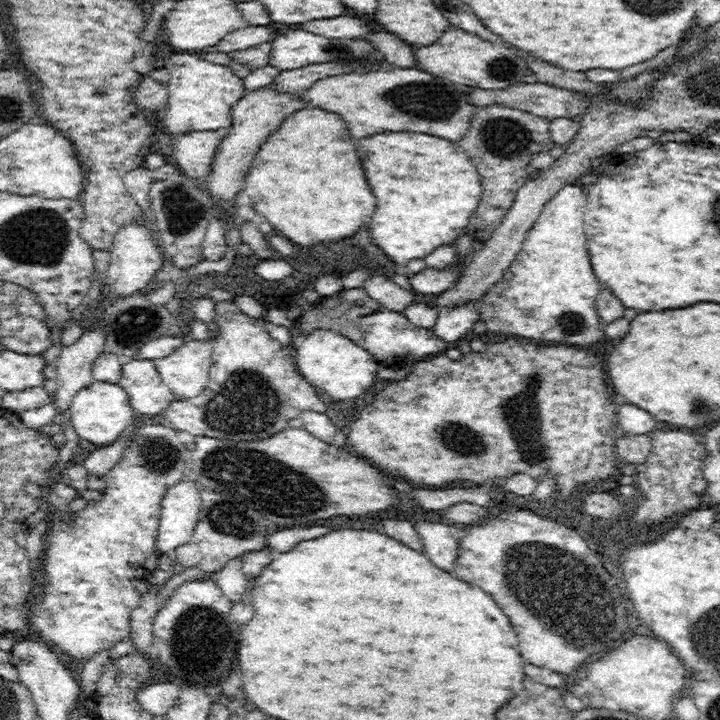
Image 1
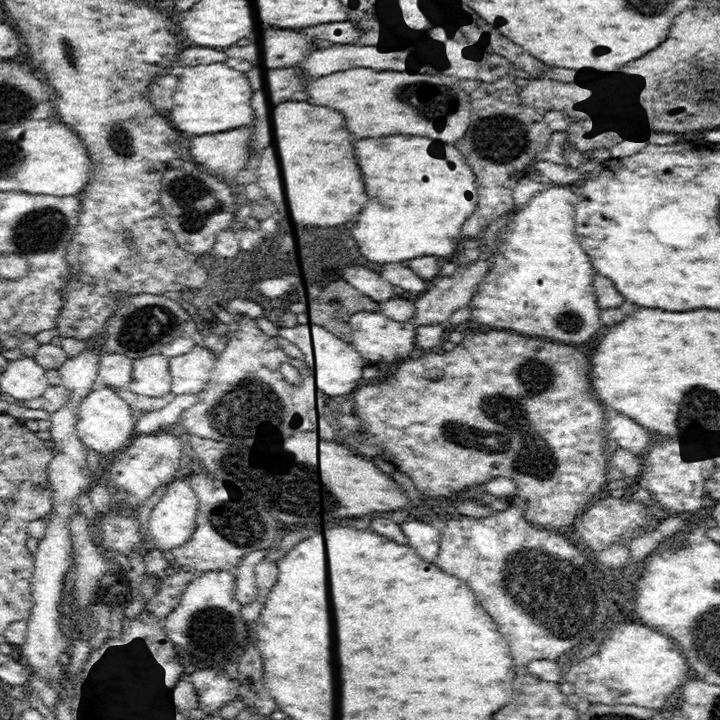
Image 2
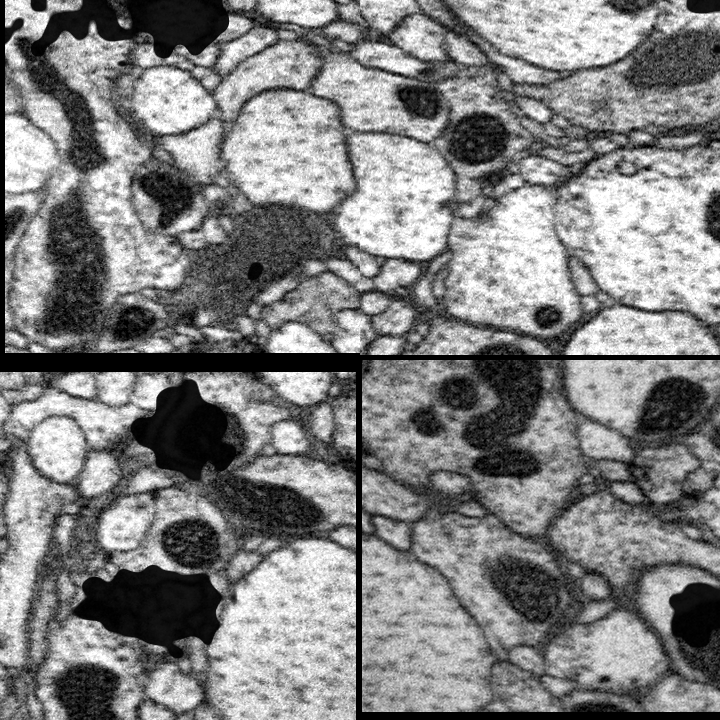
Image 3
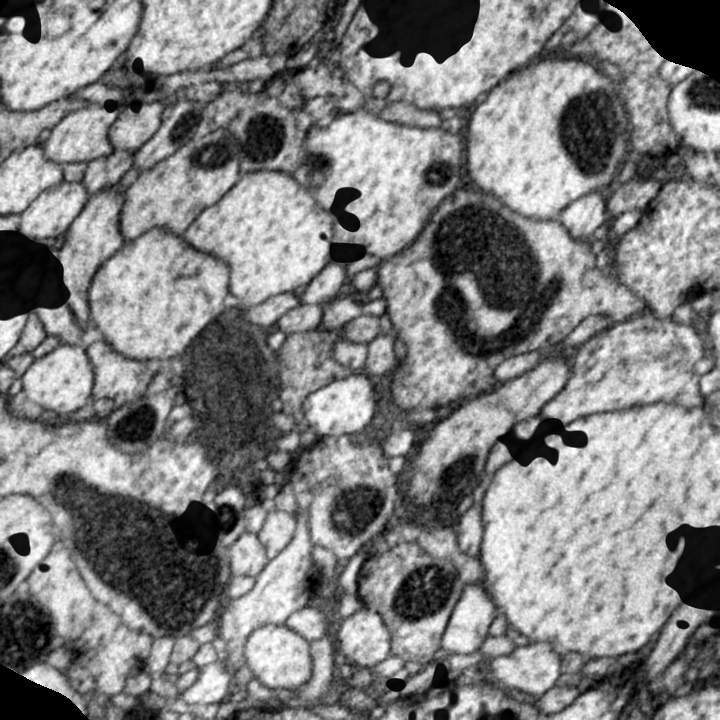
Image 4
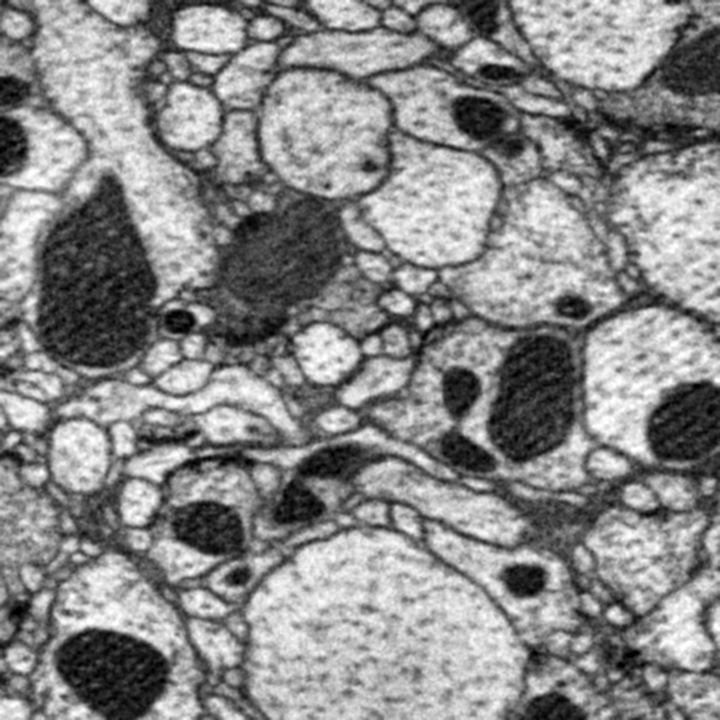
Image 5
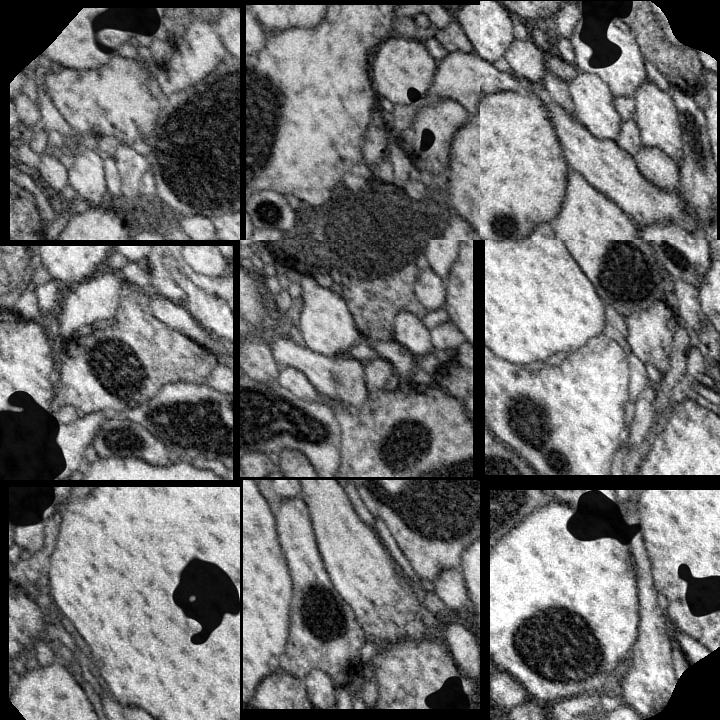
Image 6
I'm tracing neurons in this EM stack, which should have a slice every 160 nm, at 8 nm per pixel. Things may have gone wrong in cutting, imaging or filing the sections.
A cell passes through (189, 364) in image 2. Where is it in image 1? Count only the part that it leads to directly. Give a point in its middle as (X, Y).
(187, 371)

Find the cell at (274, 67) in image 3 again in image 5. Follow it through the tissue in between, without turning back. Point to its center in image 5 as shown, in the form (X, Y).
(359, 55)

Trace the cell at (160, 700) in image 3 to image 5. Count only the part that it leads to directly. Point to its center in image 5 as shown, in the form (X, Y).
(216, 645)

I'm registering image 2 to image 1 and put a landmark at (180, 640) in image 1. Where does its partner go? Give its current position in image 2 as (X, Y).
(190, 639)

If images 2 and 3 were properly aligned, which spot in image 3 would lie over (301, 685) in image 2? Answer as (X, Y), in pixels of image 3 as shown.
(248, 703)

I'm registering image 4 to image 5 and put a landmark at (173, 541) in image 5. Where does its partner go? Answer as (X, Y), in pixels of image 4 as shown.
(408, 637)

